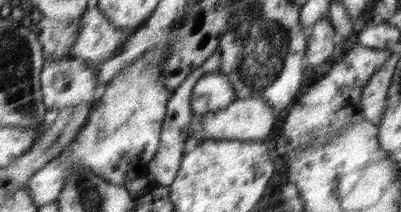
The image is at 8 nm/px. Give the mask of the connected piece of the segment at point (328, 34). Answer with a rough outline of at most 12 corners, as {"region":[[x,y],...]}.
{"region":[[327,17],[313,24],[308,66],[332,58],[335,29]]}

